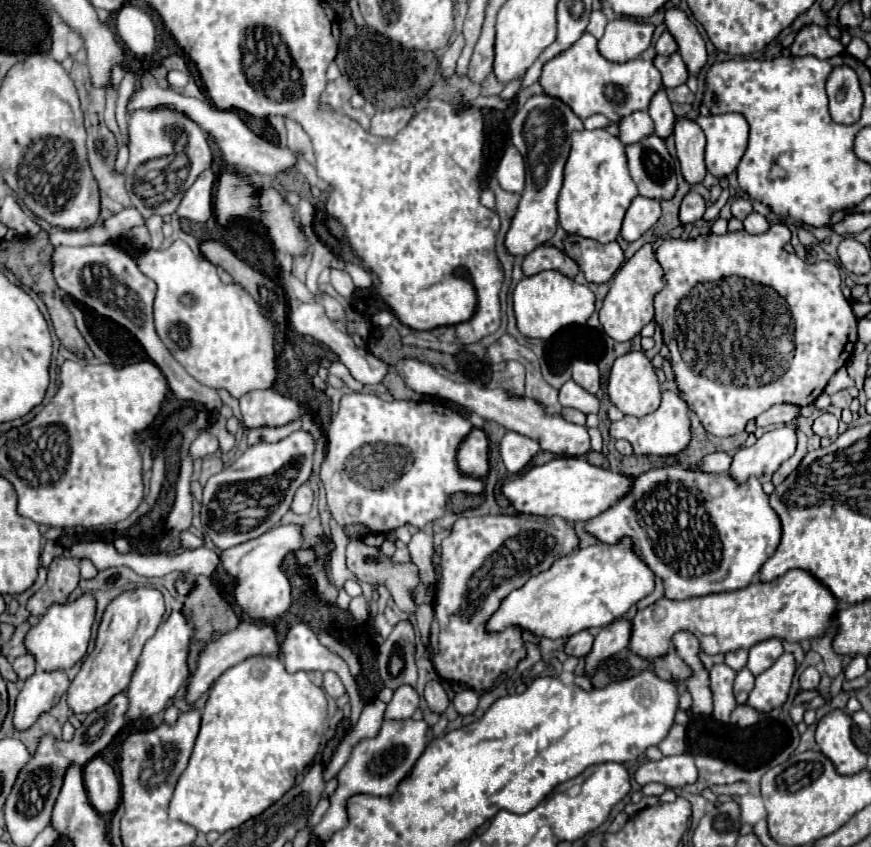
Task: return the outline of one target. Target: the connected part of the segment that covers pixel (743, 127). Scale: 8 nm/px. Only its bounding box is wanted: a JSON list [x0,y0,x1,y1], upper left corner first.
[695,112,747,180]

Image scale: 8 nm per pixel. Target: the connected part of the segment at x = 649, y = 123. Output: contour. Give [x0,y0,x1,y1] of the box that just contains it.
[619,110,653,144]

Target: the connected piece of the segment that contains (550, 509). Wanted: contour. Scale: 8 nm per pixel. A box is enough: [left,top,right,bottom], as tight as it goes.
[501,458,629,524]

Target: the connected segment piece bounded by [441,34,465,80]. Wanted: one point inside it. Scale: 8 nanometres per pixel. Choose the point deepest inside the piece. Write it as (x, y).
(448, 60)

